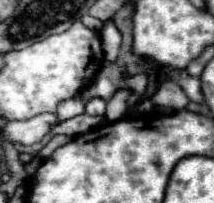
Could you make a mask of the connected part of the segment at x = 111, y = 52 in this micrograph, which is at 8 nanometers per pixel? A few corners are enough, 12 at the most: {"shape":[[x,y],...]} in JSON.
{"shape":[[108,21],[102,31],[104,59],[114,63],[120,33]]}

